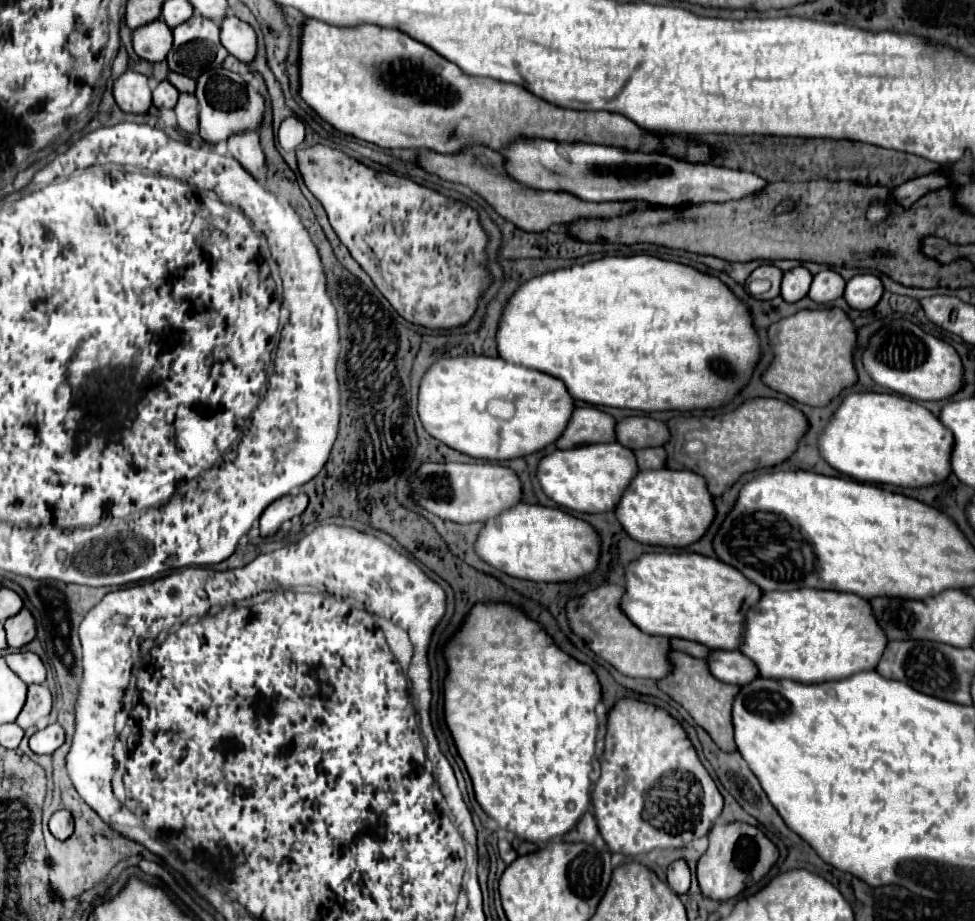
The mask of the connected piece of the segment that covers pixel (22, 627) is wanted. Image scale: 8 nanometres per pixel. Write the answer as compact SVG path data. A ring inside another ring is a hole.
M22 608L16 616L8 618L4 622L4 628L6 628L8 646L12 648L22 648L28 642L32 642L36 636L36 620L28 608Z

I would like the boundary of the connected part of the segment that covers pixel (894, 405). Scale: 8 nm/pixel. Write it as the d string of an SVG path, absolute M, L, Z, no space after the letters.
M896 394L846 396L822 432L818 446L832 468L858 482L922 488L944 482L952 472L952 432L930 410Z

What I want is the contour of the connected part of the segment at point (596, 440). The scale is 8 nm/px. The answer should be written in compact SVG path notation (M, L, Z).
M576 408L564 434L558 438L558 448L576 448L584 444L600 444L616 440L616 420L596 408Z

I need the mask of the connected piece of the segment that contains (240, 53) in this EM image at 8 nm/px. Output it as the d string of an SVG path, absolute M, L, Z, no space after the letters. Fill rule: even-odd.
M228 16L220 22L220 38L222 46L240 62L250 64L256 58L258 52L258 42L256 42L256 32L248 22L242 22L236 16Z

